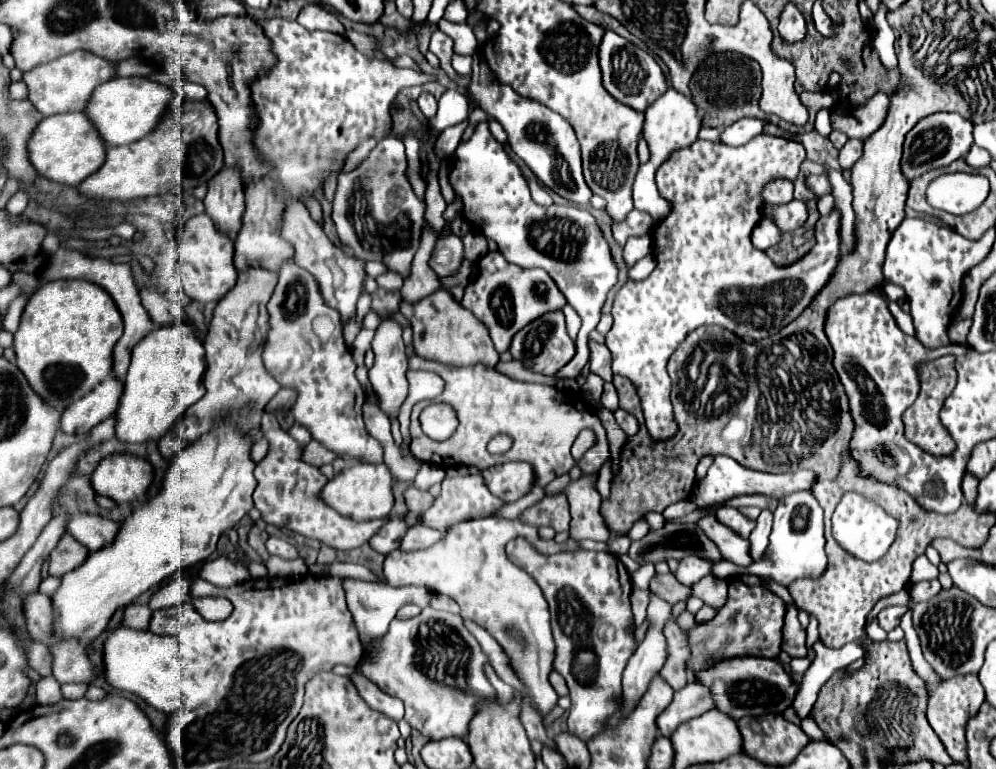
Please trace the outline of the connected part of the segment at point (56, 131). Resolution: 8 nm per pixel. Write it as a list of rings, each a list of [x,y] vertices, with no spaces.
[[[82,112],[72,114],[54,114],[44,118],[38,128],[34,128],[28,140],[28,158],[36,172],[48,180],[66,186],[78,186],[84,178],[96,172],[106,156],[104,142],[94,126]]]

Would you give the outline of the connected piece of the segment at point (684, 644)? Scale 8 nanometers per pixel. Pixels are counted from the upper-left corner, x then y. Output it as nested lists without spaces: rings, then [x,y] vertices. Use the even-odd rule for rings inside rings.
[[[686,604],[672,606],[670,620],[666,620],[666,628],[662,630],[668,640],[670,658],[664,664],[660,674],[666,678],[666,682],[674,690],[684,688],[688,684],[688,674],[690,674],[690,640],[688,640],[686,632],[678,626],[678,618],[684,610],[686,610]]]

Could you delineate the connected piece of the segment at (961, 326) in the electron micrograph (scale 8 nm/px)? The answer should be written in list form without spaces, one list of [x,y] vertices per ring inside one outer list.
[[[960,320],[950,326],[950,342],[954,344],[966,344],[966,336],[970,332],[972,320]]]

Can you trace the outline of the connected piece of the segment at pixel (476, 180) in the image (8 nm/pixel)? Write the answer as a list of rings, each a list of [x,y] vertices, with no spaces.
[[[486,122],[476,124],[472,138],[458,146],[450,164],[448,178],[454,192],[462,196],[462,218],[486,238],[494,240],[508,262],[522,268],[544,268],[556,282],[560,292],[566,296],[568,304],[582,318],[582,328],[576,340],[576,354],[556,375],[536,374],[516,360],[498,362],[496,368],[512,378],[551,386],[558,379],[578,377],[580,370],[588,362],[588,332],[596,328],[606,296],[618,282],[618,266],[610,254],[610,244],[604,238],[596,218],[588,210],[574,206],[538,206],[530,198],[528,182],[522,176],[518,164],[508,156],[504,144],[500,144],[492,136]]]

